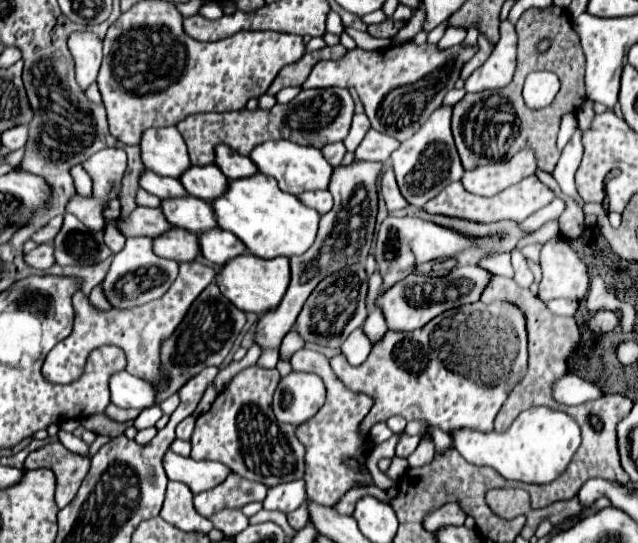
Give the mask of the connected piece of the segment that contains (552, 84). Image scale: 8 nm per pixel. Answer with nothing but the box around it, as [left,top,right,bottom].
[524,71,560,109]

